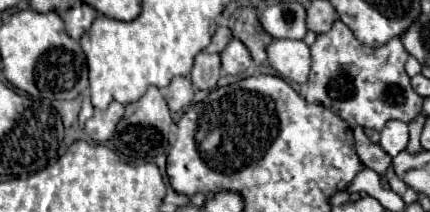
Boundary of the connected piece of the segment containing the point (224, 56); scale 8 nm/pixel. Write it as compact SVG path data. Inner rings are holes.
M235 38L221 52L221 66L223 66L225 74L241 74L251 66L251 62L253 60L251 60L251 54L245 48L245 44Z

